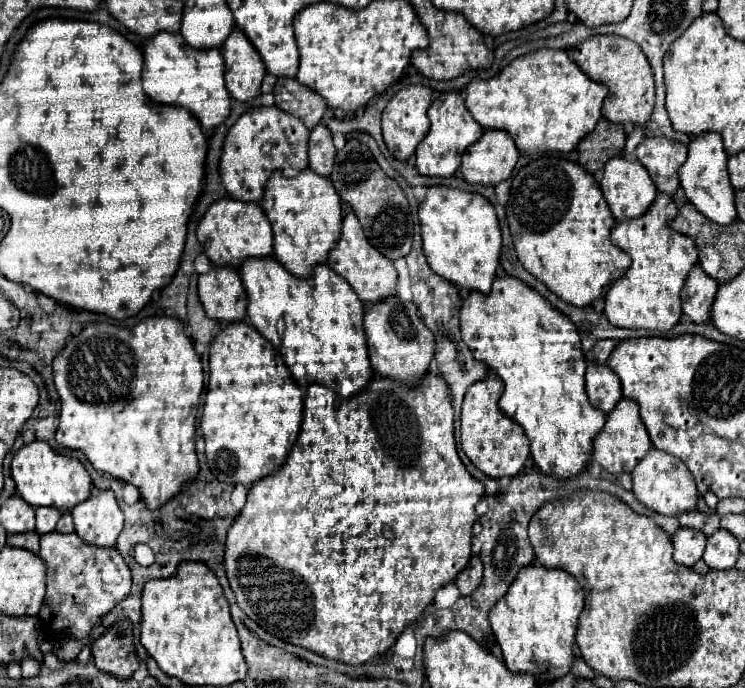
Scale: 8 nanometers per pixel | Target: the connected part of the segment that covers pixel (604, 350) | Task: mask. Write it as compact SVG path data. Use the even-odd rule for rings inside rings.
M597 340L597 344L593 346L593 360L595 360L595 362L605 364L605 362L607 362L607 358L611 356L611 352L613 352L615 344L617 344L615 340Z

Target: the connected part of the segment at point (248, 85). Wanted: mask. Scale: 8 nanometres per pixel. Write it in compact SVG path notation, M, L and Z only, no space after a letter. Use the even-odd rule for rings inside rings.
M235 28L235 32L231 32L225 40L221 52L225 60L225 84L229 94L239 102L253 100L259 94L261 80L265 76L265 66L259 52L255 52L253 44L239 28Z

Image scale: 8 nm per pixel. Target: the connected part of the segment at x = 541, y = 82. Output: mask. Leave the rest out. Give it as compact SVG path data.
M539 48L525 56L515 58L509 62L497 76L483 80L473 78L465 88L465 106L471 116L481 124L485 130L505 130L515 140L517 148L525 154L535 152L569 152L577 146L577 142L589 134L599 116L601 104L607 96L607 88L599 82L593 82L571 58L565 50L555 48Z

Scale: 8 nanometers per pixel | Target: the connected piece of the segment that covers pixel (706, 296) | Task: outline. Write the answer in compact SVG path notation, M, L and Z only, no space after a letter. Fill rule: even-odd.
M701 266L691 268L683 286L683 314L693 322L707 322L717 286L717 280L707 276Z

